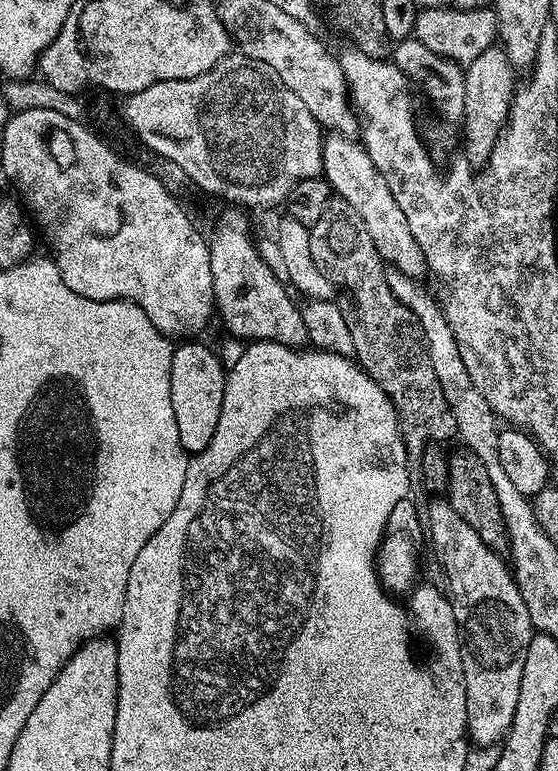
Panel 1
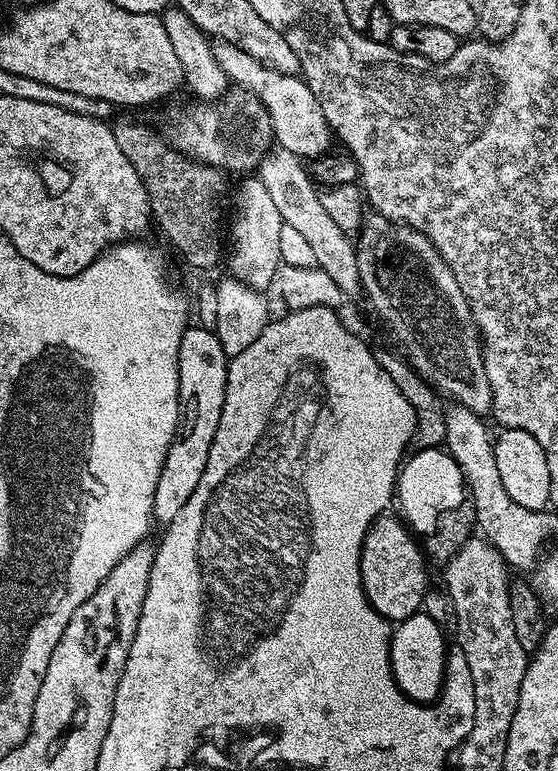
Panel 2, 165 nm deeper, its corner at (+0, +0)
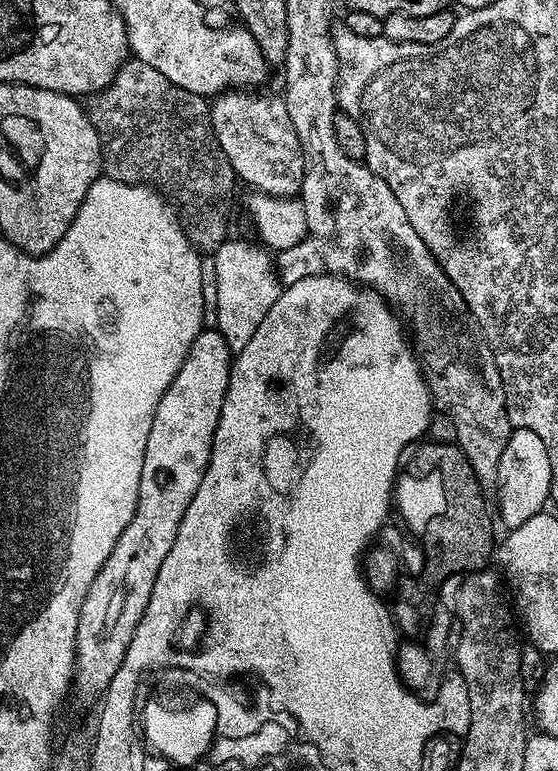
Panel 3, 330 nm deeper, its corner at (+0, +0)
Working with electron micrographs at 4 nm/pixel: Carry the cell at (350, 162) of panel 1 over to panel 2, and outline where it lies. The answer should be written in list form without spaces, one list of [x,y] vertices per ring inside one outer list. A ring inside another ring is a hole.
[[[224,46],[221,49],[218,52],[220,63],[231,69],[233,73],[244,72],[243,87],[254,94],[255,99],[259,100],[266,110],[272,123],[275,143],[279,147],[290,150],[301,158],[323,156],[331,149],[328,147],[334,144],[334,133],[322,114],[322,106],[318,106],[318,98],[314,98],[310,86],[304,79],[299,75],[287,76],[267,68],[265,64],[259,64],[254,58],[250,58],[244,52],[236,51],[231,46]]]

